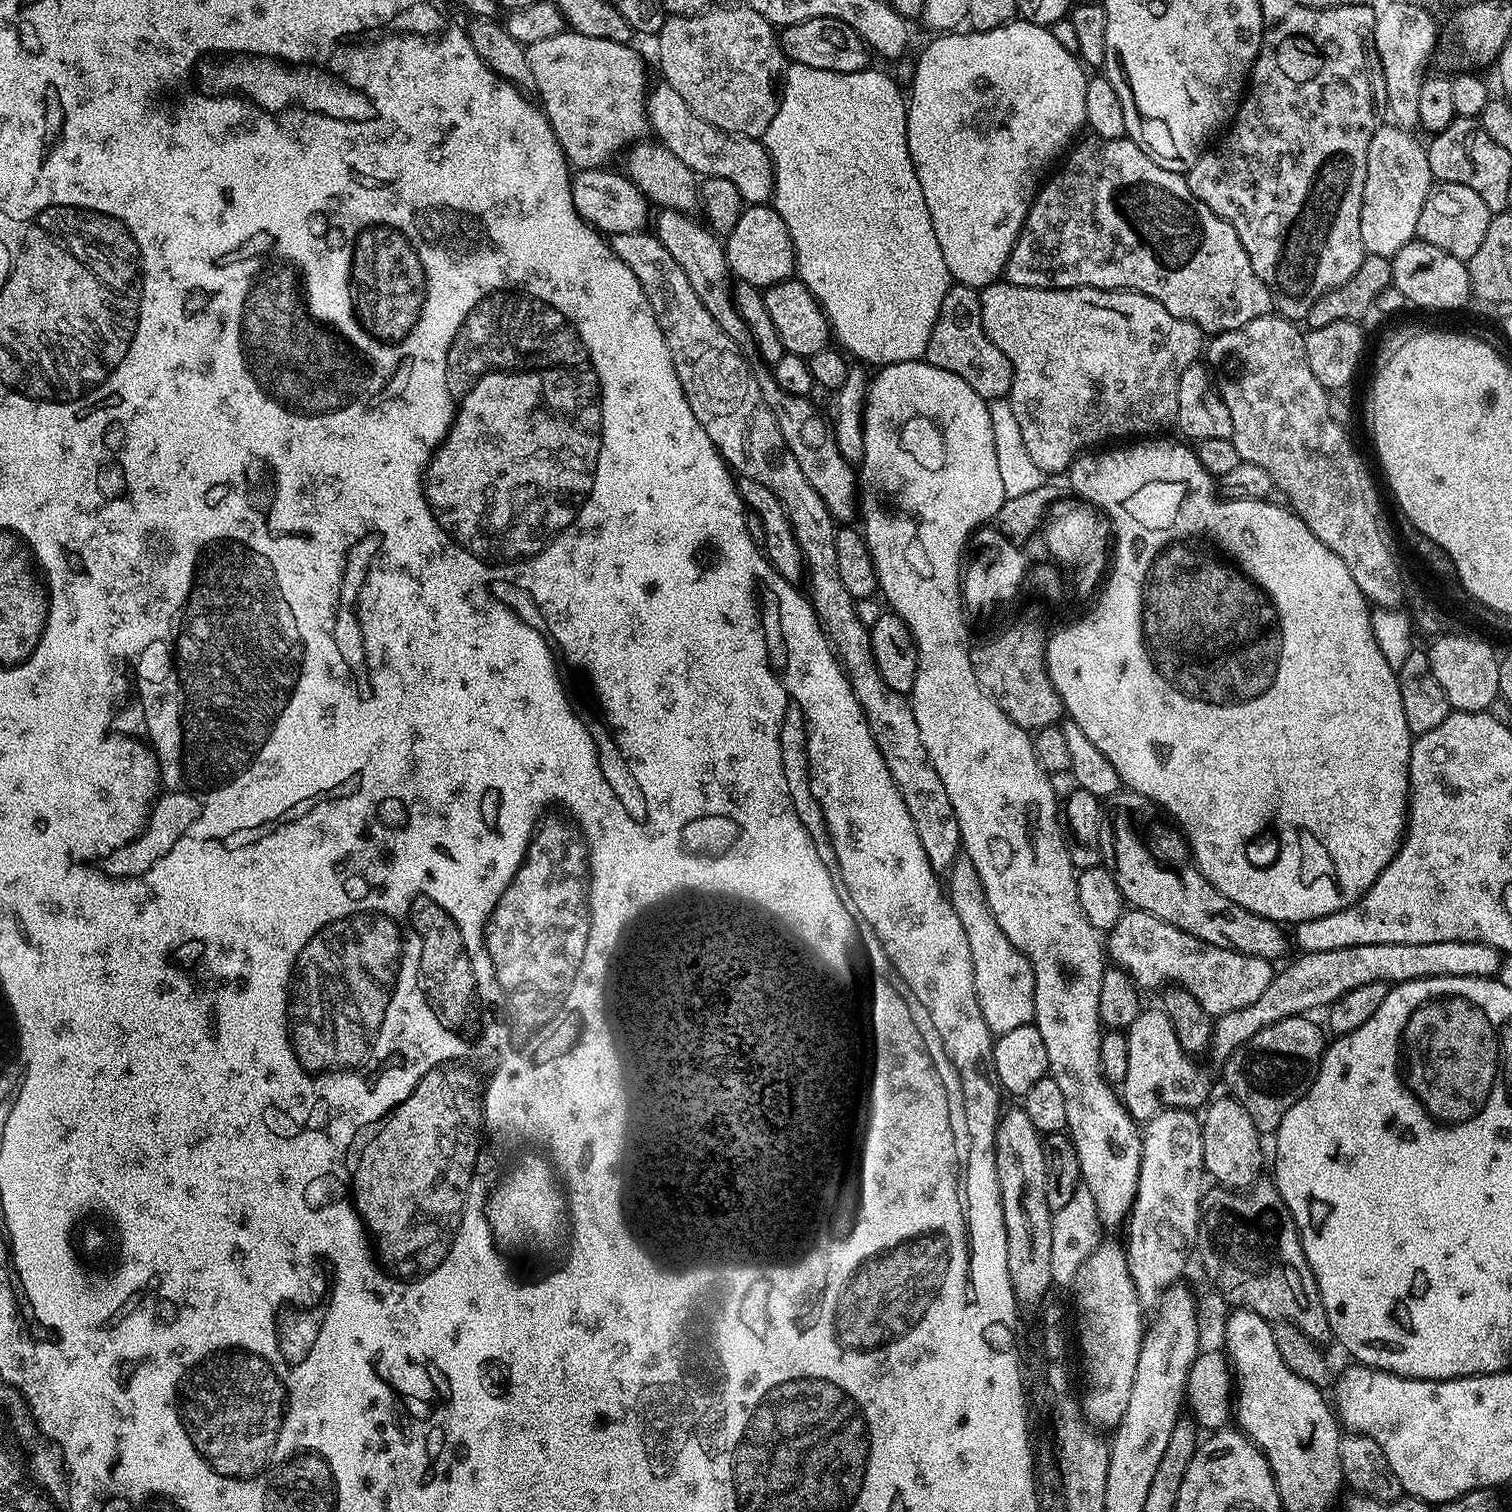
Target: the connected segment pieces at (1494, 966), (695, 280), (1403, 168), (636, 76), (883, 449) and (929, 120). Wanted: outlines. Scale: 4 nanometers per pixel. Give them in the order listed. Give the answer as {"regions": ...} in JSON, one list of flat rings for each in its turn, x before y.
{"regions":[[[1459,940,1458,942,1426,942,1425,944,1367,944,1366,946,1354,946,1353,948,1339,948,1338,950,1326,950,1325,952,1305,952,1297,955,1297,960,1293,962,1289,968,1284,968,1275,973,1270,982,1270,986,1266,986,1266,990,1262,990,1262,994,1258,998,1258,1002,1250,1002,1250,1006,1242,1006,1242,1010,1230,1010,1230,1014,1222,1014,1215,1017,1212,1025,1212,1042,1210,1045,1210,1056,1213,1056,1217,1062,1223,1062,1232,1055,1233,1050,1238,1046,1242,1046,1250,1038,1254,1038,1254,1034,1258,1034,1262,1030,1266,1030,1266,1026,1274,1026,1274,1022,1285,1020,1291,1016,1302,1016,1312,1014,1315,1008,1320,1010,1327,1009,1328,1005,1334,1003,1338,998,1342,998,1342,994,1346,994,1350,990,1354,990,1358,986,1366,986,1370,982,1384,982,1389,986,1395,986,1406,982,1407,980,1421,980,1422,978,1430,978,1431,976,1476,976,1483,978,1492,978,1500,971,1501,953,1491,948,1488,944,1479,944,1478,942,1466,942]],[[669,208,657,211,654,216,654,235,670,252,670,258,674,258,674,262,678,262,678,266,686,270,686,278,690,278,690,286,694,286,694,294,698,294,702,306,706,306,706,310,716,319,720,329,737,346,751,345,753,339,748,330,748,324,736,311,734,292,730,284,728,288,728,280,730,281,728,256,724,252,721,237,709,231,703,223,692,219,694,218,683,212,675,212]],[[1382,126,1370,138,1370,150,1366,158,1366,182,1364,205,1360,215,1360,229,1364,250,1370,256,1393,257,1402,246,1416,236,1418,214,1428,193,1434,187,1434,177,1425,145,1419,144,1405,129]],[[565,30,554,34,554,38,527,45,523,53,534,78,535,95,540,95,539,107,548,117,556,141,560,143,564,157,573,169,604,168,611,165,608,163,615,158,619,148,627,149,649,135,644,62,632,46]],[[927,359,915,360,914,362,898,362,886,364,879,369,877,376,871,377,868,385,868,397,864,399,864,453,858,462,858,516,864,519,862,535,868,553,872,559,872,565,876,571,876,582,879,595,883,603,891,611,899,616,900,621,910,630,910,634,916,643,918,654,918,670,914,678,914,686,910,693,912,713,918,722,918,734,922,734,922,746,926,746,928,762,938,770,938,778,942,778,942,786,946,786,946,794,950,794,950,806,954,806,954,814,958,818,958,830,963,855,974,866,978,878,982,882,982,890,986,894,986,902,1006,938,1021,952,1032,964,1034,974,1034,1023,1038,1034,1046,1041,1046,1058,1048,1059,1048,1071,1058,1082,1062,1094,1066,1094,1066,1118,1068,1119,1067,1133,1072,1138,1072,1144,1078,1154,1080,1163,1080,1178,1083,1187,1094,1198,1096,1212,1101,1221,1120,1220,1127,1221,1128,1214,1132,1210,1132,1202,1136,1198,1138,1190,1138,1170,1140,1169,1140,1138,1141,1129,1137,1121,1133,1120,1124,1108,1124,1101,1118,1095,1117,1089,1109,1085,1104,1079,1100,1069,1100,1038,1102,1025,1100,1023,1100,991,1102,990,1102,978,1106,967,1106,952,1102,947,1101,933,1082,914,1082,906,1078,902,1078,886,1076,885,1077,869,1070,862,1070,854,1064,845,1064,834,1061,821,1058,819,1058,796,1052,789,1053,777,1044,771,1038,762,1038,758,1032,749,1032,736,1025,729,1019,728,997,704,988,697,987,692,980,687,976,675,972,669,972,657,969,655,968,640,960,631,964,628,965,613,959,603,951,604,948,600,936,600,928,604,928,596,954,596,961,595,962,561,960,555,964,552,964,543,981,526,995,521,998,510,1004,505,1006,499,1002,490,1002,478,998,475,998,460,994,458,994,430,990,422,989,401,983,400,958,374,950,374,938,366,929,364]],[[1017,18,999,29,995,28,985,32,956,30,951,34,937,35,935,38,937,40,932,40,925,46,921,56,915,57,916,72,910,81,912,96,910,92,906,100,910,158,914,162,918,182,922,182,922,198,926,198,926,210,930,210,930,222,934,222,934,234,938,234,938,246,942,246,942,258,946,258,948,272,955,283,965,284,979,290,985,288,987,284,997,283,1004,276,1004,268,1008,265,1012,247,1020,237,1020,231,1024,229,1028,211,1032,208,1032,202,1036,198,1036,193,1041,187,1046,173,1057,163,1056,155,1060,151,1063,153,1073,143,1073,141,1071,142,1072,135,1080,127,1082,129,1085,127,1086,86,1089,77,1084,76,1085,65,1077,59,1074,53,1065,50,1058,42,1058,38,1054,38,1051,27,1032,24,1029,20]]]}

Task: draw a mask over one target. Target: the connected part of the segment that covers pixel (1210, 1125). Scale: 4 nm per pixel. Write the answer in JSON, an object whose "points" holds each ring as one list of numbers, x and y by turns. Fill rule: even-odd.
{"points":[[1223,1094,1202,1112,1202,1150,1204,1151,1204,1170,1212,1176,1217,1185,1229,1190,1247,1190,1261,1179,1260,1163,1264,1156,1260,1153,1262,1134,1250,1122,1250,1114,1231,1095],[1212,1104,1212,1105,1211,1105],[1204,1115,1204,1116,1203,1116]]}

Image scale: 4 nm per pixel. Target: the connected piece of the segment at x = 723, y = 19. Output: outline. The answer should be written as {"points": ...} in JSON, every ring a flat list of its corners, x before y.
{"points":[[709,6,696,16,668,16,654,37,663,83,678,90,698,118,720,132,763,137,778,107,778,81,786,68,777,29,752,8]]}

